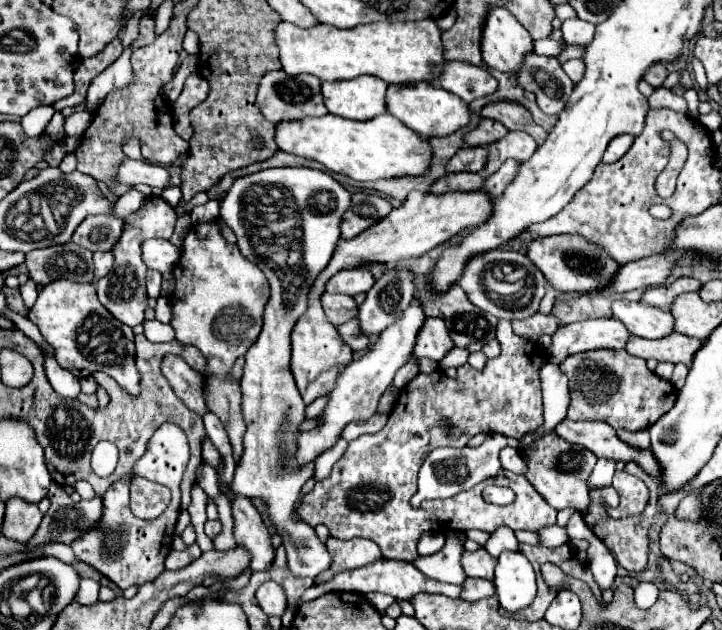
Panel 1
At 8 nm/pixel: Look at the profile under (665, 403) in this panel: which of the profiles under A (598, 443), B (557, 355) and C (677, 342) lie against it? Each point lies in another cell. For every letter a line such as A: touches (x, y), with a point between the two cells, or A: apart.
A: touches (592, 421)
B: touches (590, 350)
C: touches (634, 356)

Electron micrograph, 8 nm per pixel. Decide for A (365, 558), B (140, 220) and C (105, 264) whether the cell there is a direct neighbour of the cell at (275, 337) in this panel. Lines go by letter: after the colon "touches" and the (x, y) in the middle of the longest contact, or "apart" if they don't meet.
A: touches (331, 563)
B: apart
C: apart

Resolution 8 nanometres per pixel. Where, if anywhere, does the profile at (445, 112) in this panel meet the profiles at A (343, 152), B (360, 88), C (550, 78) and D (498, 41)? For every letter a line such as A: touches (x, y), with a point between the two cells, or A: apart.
A: touches (406, 125)
B: touches (386, 97)
C: apart
D: apart

